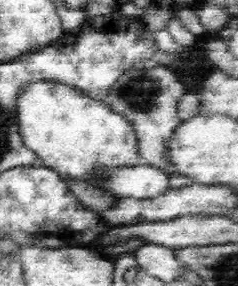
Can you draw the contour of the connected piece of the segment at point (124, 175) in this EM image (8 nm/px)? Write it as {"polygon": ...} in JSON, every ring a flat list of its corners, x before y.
{"polygon":[[147,164,121,168,117,174,105,177,105,189,112,194,137,201,156,200,171,189,171,175]]}

